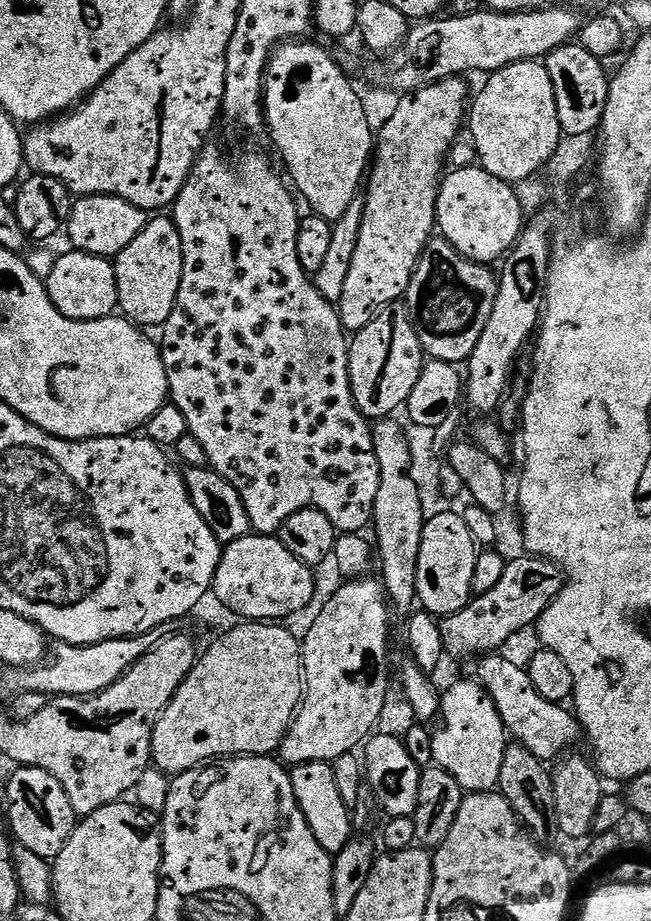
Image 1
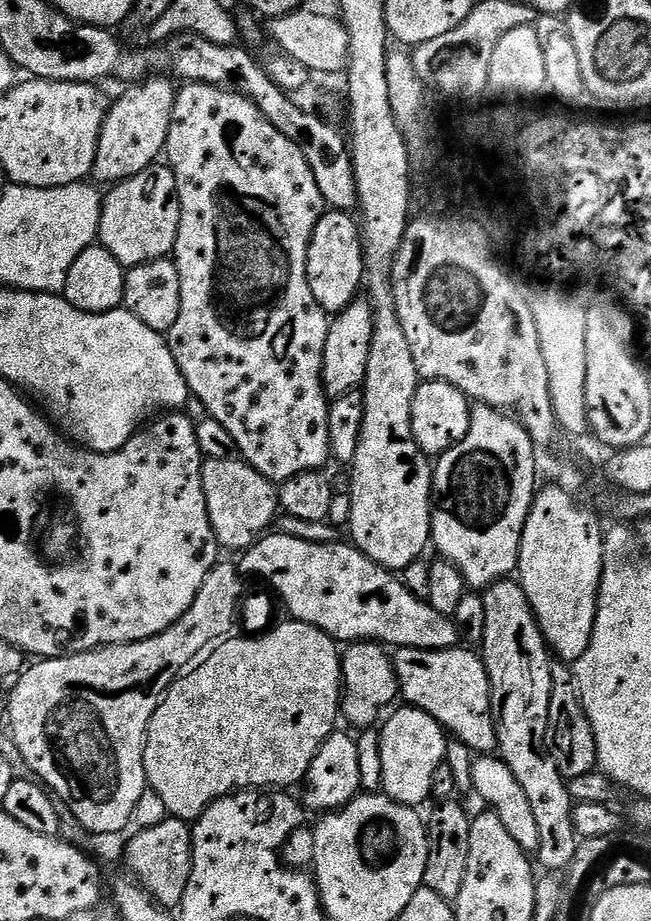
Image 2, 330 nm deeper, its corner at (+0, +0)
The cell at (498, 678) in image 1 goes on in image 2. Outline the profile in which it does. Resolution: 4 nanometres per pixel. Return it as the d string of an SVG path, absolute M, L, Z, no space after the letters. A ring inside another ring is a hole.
M464 646L442 650L397 648L391 653L399 695L405 705L430 714L455 739L476 754L497 751L496 720L492 716L492 687L483 659Z

